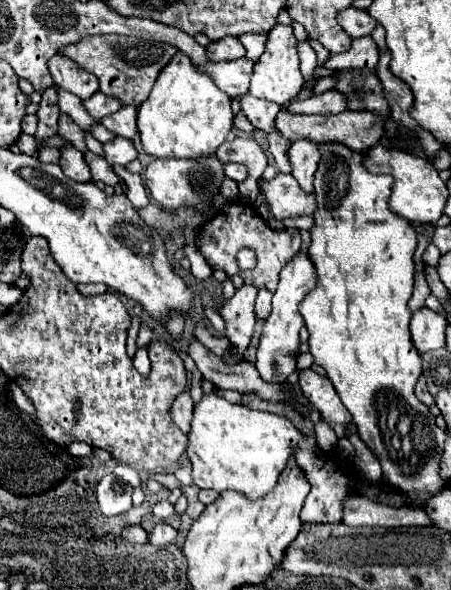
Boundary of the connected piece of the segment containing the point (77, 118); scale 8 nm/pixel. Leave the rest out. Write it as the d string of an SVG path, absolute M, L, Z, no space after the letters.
M58 90L58 106L60 106L60 112L68 114L82 130L88 130L92 124L96 124L90 114L84 110L82 106L82 100L66 90Z

